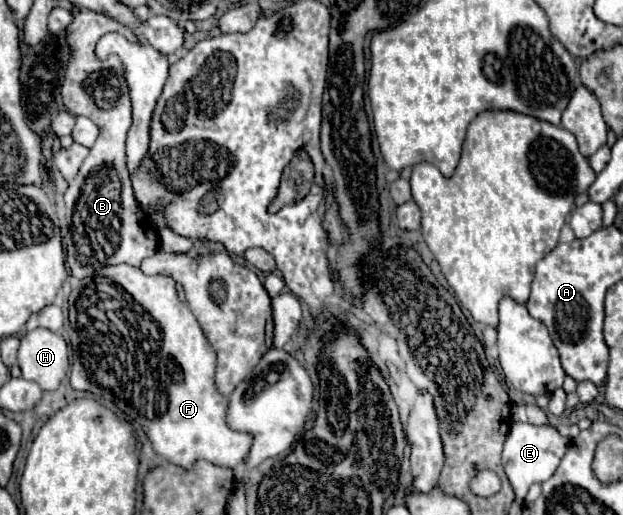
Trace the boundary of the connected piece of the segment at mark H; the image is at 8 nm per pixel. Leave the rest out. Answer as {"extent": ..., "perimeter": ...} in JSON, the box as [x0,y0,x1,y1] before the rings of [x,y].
{"extent":[19,329,69,391],"perimeter":[[[33,329],[21,337],[19,367],[25,379],[37,381],[43,391],[55,391],[69,371],[69,349],[61,335]]]}

